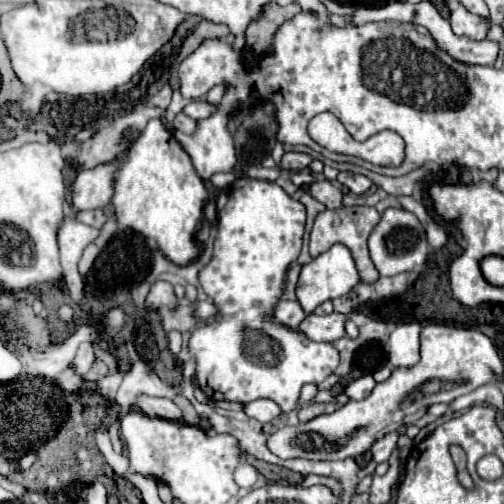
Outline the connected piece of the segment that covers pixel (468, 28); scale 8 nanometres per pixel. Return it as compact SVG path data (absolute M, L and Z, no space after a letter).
M457 5L451 11L449 21L451 21L451 27L457 35L467 35L467 37L473 37L473 39L485 39L487 33L489 33L489 27L491 27L489 19L469 13L463 5Z

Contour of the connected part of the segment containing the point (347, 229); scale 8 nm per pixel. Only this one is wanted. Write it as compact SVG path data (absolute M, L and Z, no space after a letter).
M341 207L341 209L335 209L335 211L323 211L317 215L315 219L315 225L313 225L313 231L311 231L311 255L317 257L321 253L325 253L331 245L335 243L343 243L351 249L353 253L353 259L357 263L357 269L359 269L359 275L361 275L361 281L365 283L373 283L379 273L373 265L373 261L369 259L369 251L367 251L367 237L369 233L373 231L373 227L377 225L379 221L379 213L375 207Z

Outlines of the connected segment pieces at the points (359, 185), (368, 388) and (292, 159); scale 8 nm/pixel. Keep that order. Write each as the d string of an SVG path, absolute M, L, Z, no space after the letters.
M339 173L337 181L339 181L341 185L345 185L345 187L347 187L351 193L355 193L355 195L363 195L363 193L367 193L367 191L373 187L373 181L371 181L369 177L365 177L365 175L355 175L355 173Z
M363 375L345 387L345 395L349 399L365 399L373 391L373 387L375 387L375 379L371 375Z
M285 153L283 159L281 159L281 165L279 169L287 169L287 171L301 171L301 169L307 169L311 165L311 157L305 155L305 153Z

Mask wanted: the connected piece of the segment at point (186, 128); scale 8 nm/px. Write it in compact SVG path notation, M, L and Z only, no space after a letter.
M177 113L175 121L173 121L173 127L179 129L179 131L183 131L183 133L193 133L195 131L195 121L191 117L183 115L183 113Z

